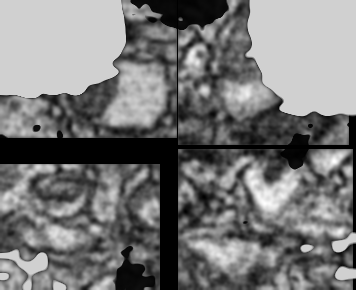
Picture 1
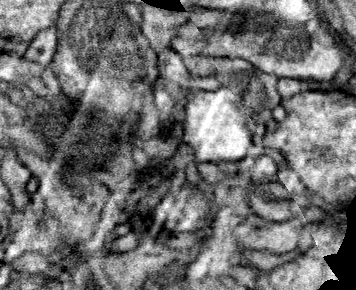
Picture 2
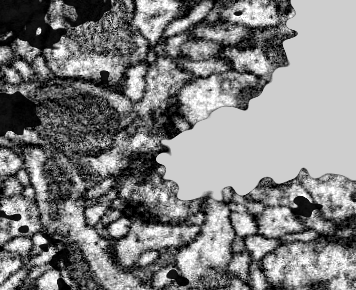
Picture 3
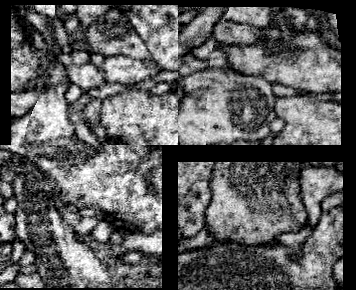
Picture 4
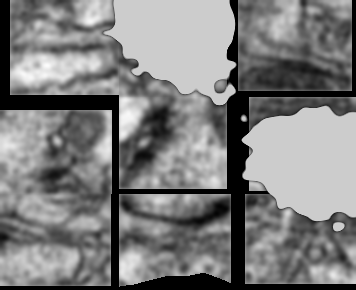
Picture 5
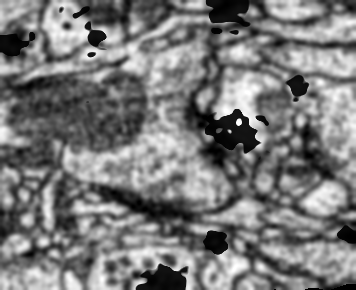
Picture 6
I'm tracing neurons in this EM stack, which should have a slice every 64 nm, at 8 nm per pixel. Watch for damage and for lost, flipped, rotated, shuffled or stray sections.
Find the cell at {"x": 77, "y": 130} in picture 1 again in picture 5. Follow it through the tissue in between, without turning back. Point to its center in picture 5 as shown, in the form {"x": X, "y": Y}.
{"x": 85, "y": 172}

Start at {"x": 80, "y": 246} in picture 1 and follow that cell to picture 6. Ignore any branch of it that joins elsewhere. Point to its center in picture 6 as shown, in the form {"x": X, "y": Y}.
{"x": 325, "y": 201}

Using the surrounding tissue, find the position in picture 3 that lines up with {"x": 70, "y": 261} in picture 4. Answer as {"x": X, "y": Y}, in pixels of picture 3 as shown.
{"x": 88, "y": 254}

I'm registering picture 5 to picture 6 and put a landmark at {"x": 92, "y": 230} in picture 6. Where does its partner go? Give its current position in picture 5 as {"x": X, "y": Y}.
{"x": 278, "y": 232}

